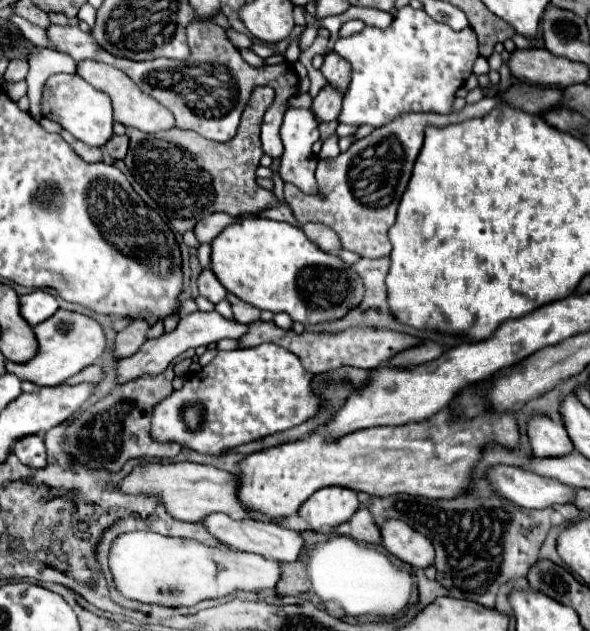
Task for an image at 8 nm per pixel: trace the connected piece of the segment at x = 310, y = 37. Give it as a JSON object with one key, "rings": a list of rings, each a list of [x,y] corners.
{"rings":[[[317,22],[306,25],[305,30],[300,36],[301,51],[307,49],[309,45],[315,40],[317,36],[317,31],[321,27],[322,26]]]}

